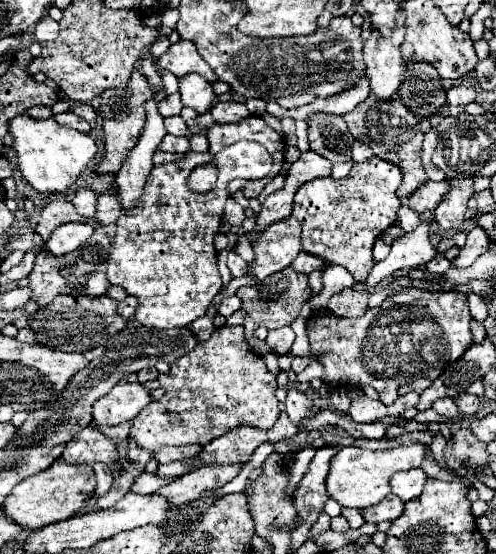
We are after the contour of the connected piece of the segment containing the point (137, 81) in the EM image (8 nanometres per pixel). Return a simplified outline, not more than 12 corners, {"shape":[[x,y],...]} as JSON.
{"shape":[[139,71],[97,97],[105,157],[117,173],[145,123],[151,89]]}

